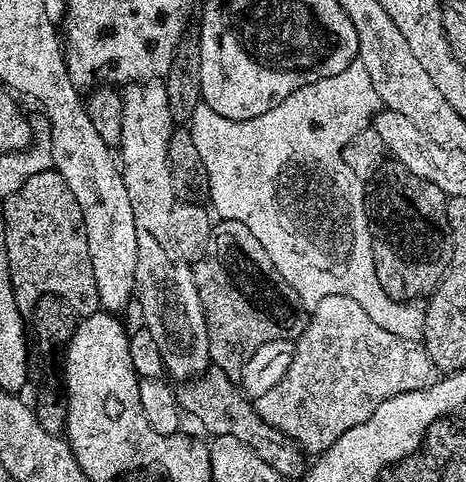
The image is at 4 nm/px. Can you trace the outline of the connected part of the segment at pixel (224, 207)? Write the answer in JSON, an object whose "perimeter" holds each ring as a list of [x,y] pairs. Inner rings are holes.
{"perimeter":[[[356,61],[351,63],[347,69],[341,69],[341,73],[322,76],[317,81],[307,83],[301,89],[289,93],[289,97],[285,97],[285,101],[281,101],[281,105],[273,105],[273,109],[269,109],[269,113],[261,113],[261,117],[230,119],[221,117],[221,113],[213,113],[213,109],[209,109],[205,105],[200,105],[190,121],[189,130],[195,138],[197,150],[201,153],[201,158],[205,163],[205,169],[208,170],[206,194],[209,198],[211,197],[210,206],[213,208],[214,214],[220,220],[241,221],[241,225],[246,225],[249,233],[253,233],[253,237],[257,237],[257,241],[261,241],[265,253],[269,253],[269,261],[273,261],[273,265],[277,265],[277,273],[281,273],[281,277],[285,277],[285,281],[289,285],[293,285],[293,289],[297,289],[297,297],[301,297],[303,303],[314,305],[325,297],[334,295],[353,297],[353,301],[357,301],[357,305],[361,305],[361,309],[365,309],[365,313],[369,313],[369,317],[373,317],[373,321],[377,321],[377,325],[381,325],[381,329],[389,329],[389,333],[397,333],[397,337],[405,337],[409,341],[417,343],[423,338],[424,308],[414,302],[398,303],[393,297],[389,297],[389,293],[385,293],[385,289],[381,289],[381,281],[377,281],[375,254],[371,244],[373,223],[369,218],[365,183],[363,187],[362,181],[359,180],[362,178],[353,169],[349,169],[343,160],[343,146],[351,140],[351,136],[372,126],[373,120],[380,110],[381,104],[377,97],[377,89],[373,89],[373,81],[369,78],[369,72],[365,70],[365,65]]]}

